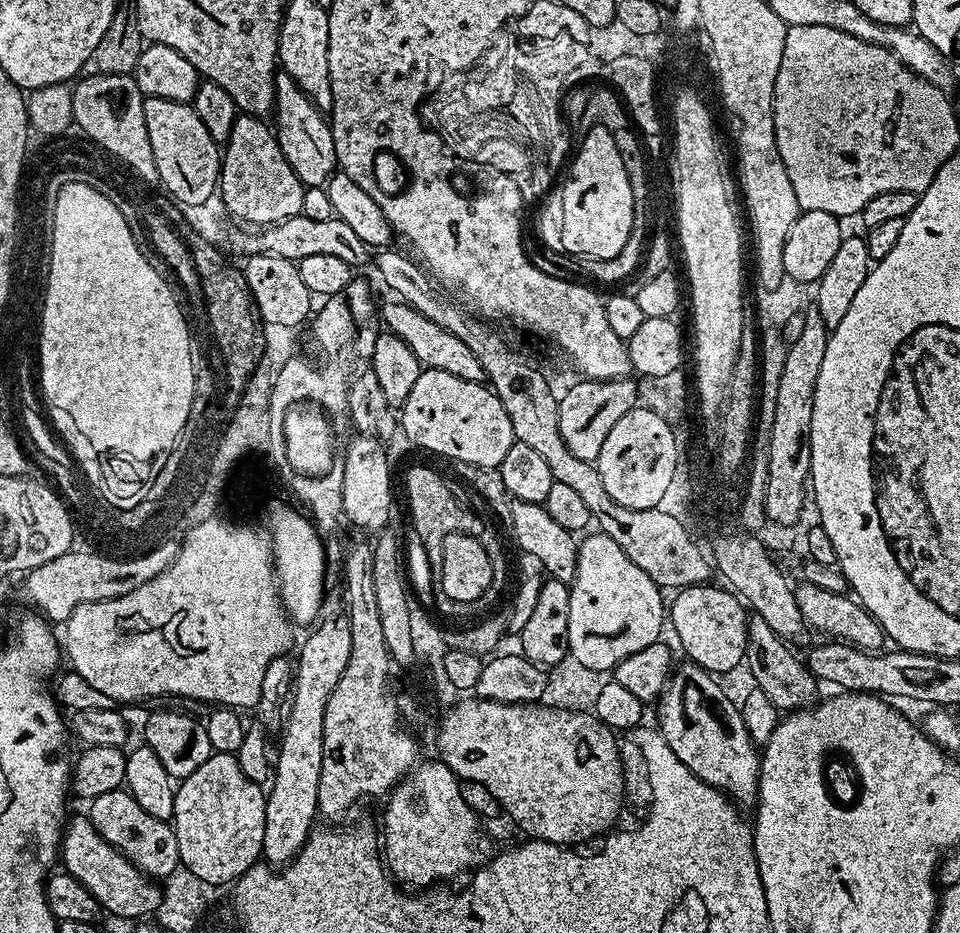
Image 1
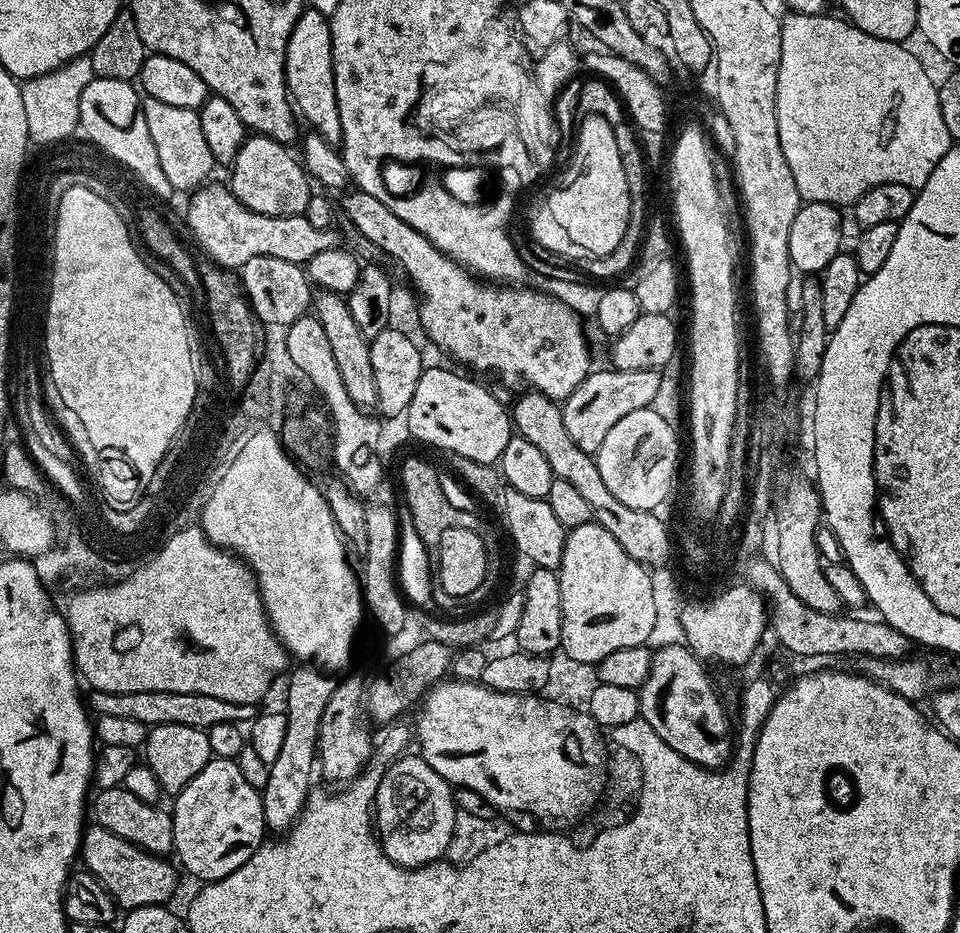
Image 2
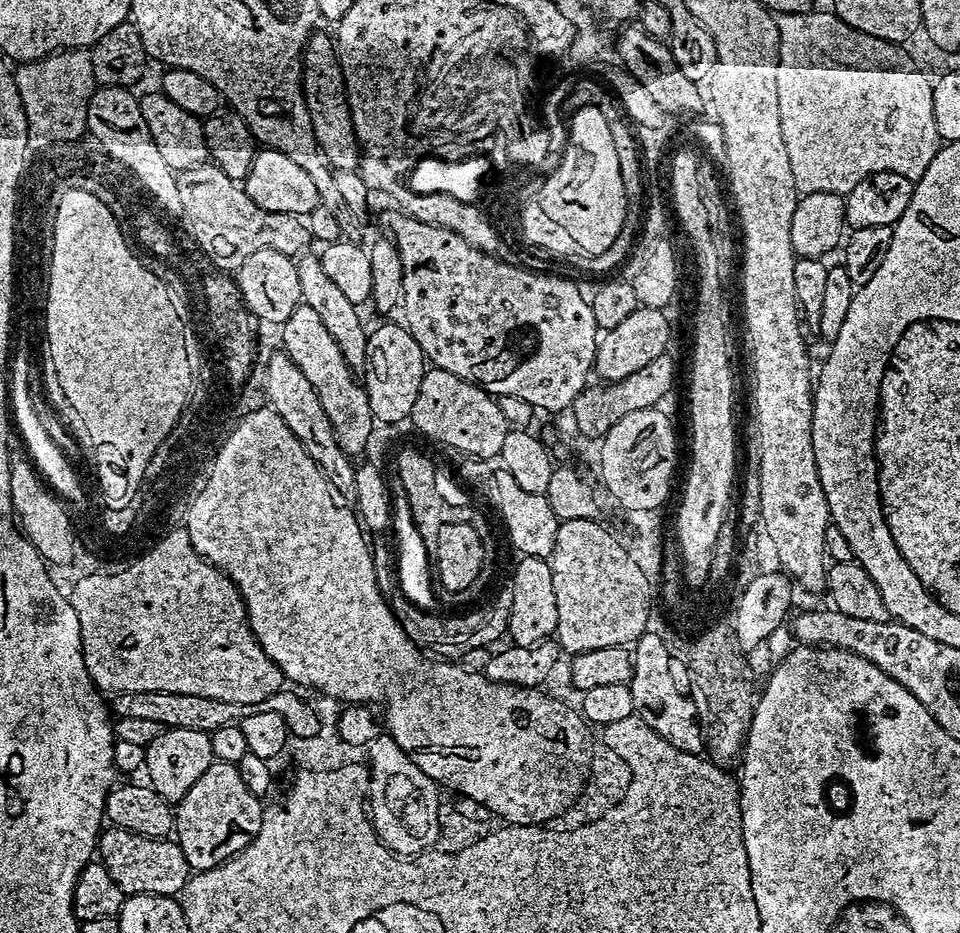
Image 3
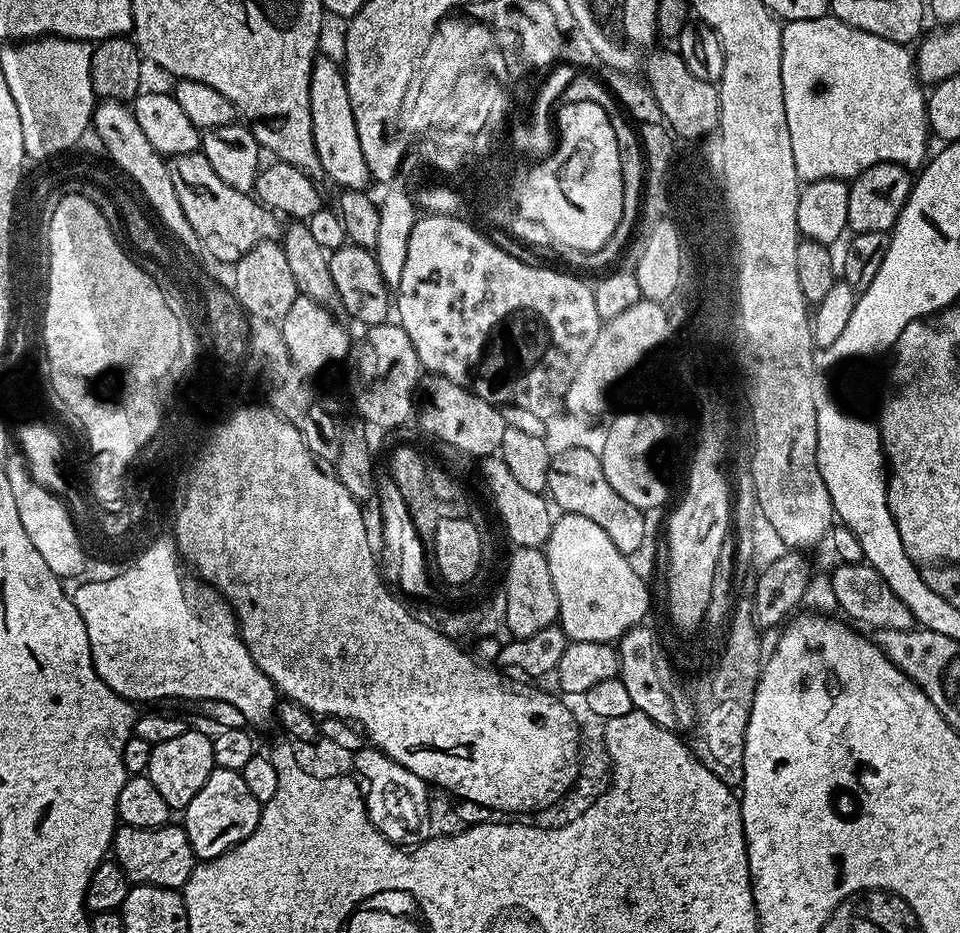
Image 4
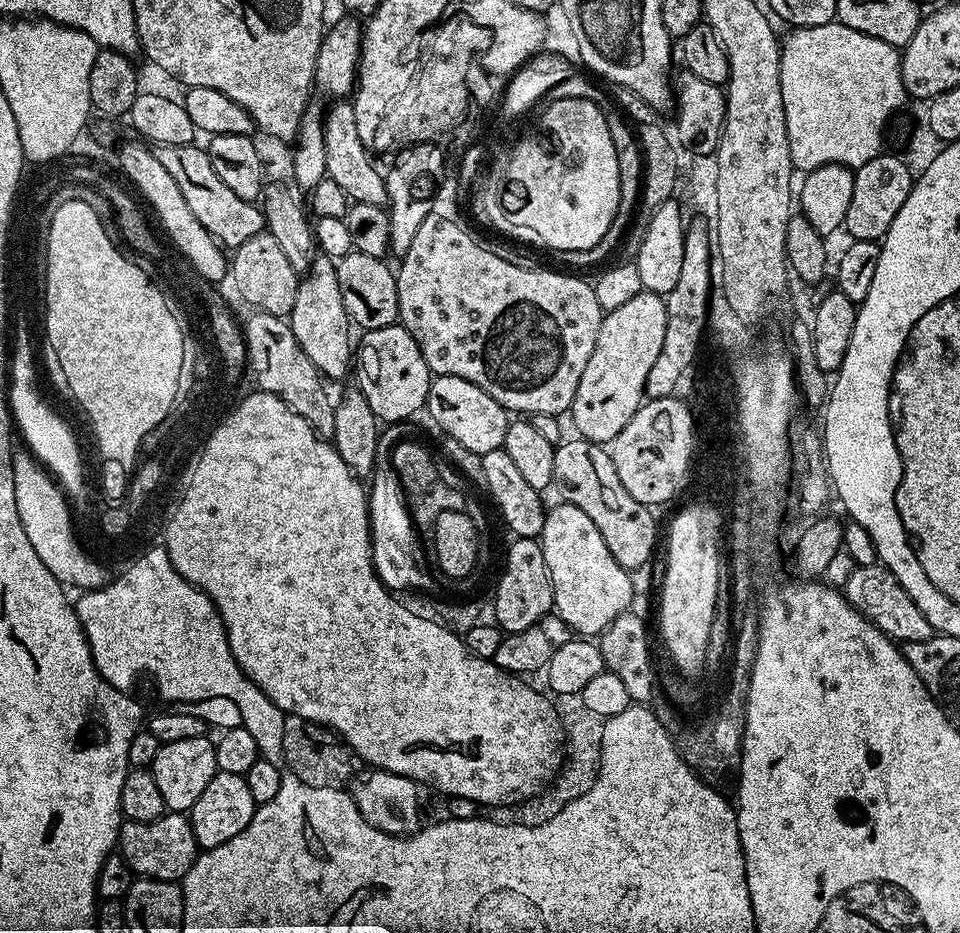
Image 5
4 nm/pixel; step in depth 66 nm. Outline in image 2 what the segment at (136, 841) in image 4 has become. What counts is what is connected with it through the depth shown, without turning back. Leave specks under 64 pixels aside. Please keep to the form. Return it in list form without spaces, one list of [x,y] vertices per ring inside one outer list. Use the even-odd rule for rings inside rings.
[[[95,822],[85,827],[79,859],[82,864],[84,860],[83,867],[86,871],[94,874],[94,878],[98,878],[102,886],[106,886],[109,894],[116,899],[117,905],[124,910],[155,904],[167,905],[168,899],[175,894],[176,887],[180,884],[179,878],[176,877],[177,865],[171,859],[150,854],[134,846],[126,838],[118,838],[118,834]]]

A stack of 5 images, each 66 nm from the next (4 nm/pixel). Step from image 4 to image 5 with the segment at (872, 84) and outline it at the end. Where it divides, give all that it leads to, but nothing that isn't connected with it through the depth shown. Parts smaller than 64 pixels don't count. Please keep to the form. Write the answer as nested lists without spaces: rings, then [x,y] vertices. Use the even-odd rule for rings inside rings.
[[[839,22],[792,28],[789,33],[788,37],[783,37],[780,50],[780,85],[793,169],[807,174],[827,164],[838,163],[855,170],[870,162],[870,158],[881,155],[884,127],[906,101],[898,49]]]

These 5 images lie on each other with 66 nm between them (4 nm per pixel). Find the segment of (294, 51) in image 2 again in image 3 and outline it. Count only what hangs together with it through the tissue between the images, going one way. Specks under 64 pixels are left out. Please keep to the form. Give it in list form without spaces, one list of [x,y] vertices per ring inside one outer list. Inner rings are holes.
[[[317,30],[306,42],[300,81],[306,98],[306,110],[310,112],[310,126],[314,126],[314,138],[322,154],[326,156],[326,162],[336,172],[357,171],[361,153],[356,143],[356,131],[352,126],[342,66],[333,37],[329,33],[327,36],[323,30]]]

